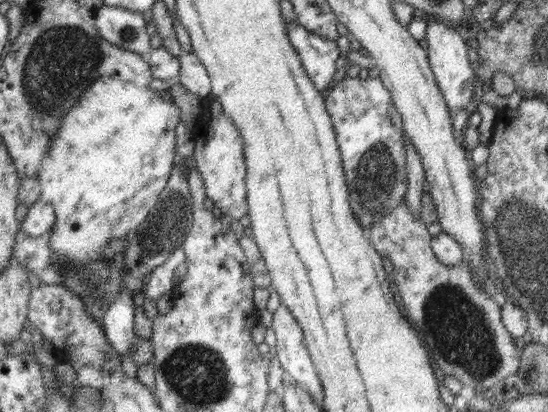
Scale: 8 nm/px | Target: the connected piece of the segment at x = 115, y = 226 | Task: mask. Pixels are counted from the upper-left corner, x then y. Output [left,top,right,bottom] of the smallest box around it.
[36,76,181,270]

